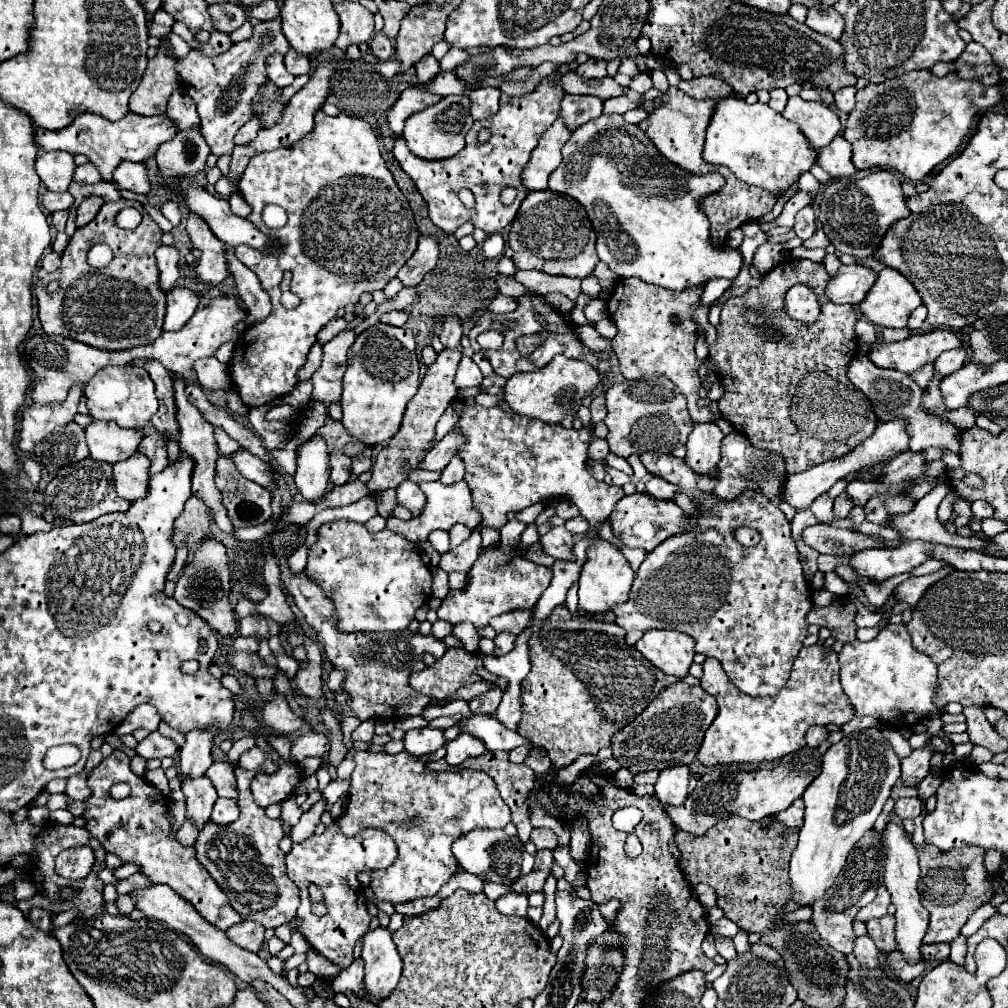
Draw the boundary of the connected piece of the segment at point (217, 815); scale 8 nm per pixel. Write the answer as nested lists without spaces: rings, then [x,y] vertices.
[[[220,797],[220,799],[214,803],[212,821],[214,821],[216,825],[230,825],[230,823],[236,821],[236,817],[238,817],[238,805],[236,805],[234,801]]]

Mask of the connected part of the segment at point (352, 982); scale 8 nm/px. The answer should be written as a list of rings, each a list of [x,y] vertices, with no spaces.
[[[354,959],[348,969],[342,969],[342,973],[332,981],[332,989],[336,993],[346,993],[346,989],[352,989],[356,993],[362,991],[364,981],[364,961]]]

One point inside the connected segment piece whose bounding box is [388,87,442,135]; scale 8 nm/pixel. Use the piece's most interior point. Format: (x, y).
(413, 100)

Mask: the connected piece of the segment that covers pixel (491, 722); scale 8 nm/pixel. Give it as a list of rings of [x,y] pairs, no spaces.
[[[472,715],[470,719],[462,719],[460,725],[462,733],[470,733],[482,739],[490,751],[512,751],[520,745],[530,745],[530,749],[536,749],[534,743],[506,729],[494,715]]]

